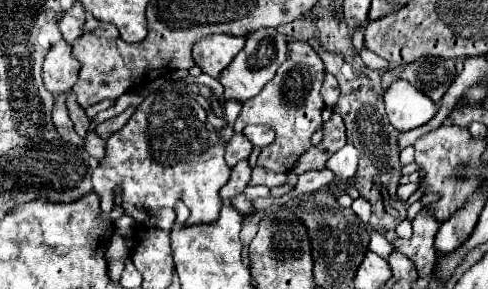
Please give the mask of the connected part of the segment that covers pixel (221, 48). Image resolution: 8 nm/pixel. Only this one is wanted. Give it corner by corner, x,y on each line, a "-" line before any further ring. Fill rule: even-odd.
211,35
199,39
193,47
195,63
203,69
203,73
219,79
221,71
231,63
231,59
243,49
245,37
231,37
231,35

